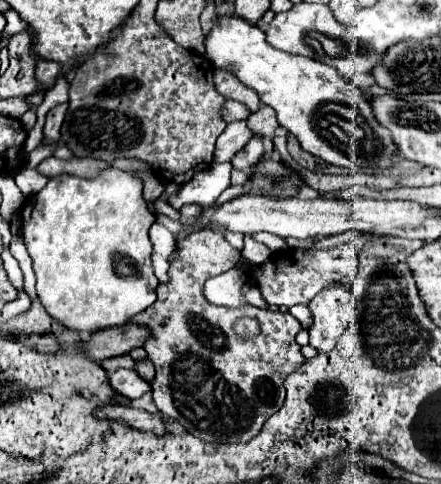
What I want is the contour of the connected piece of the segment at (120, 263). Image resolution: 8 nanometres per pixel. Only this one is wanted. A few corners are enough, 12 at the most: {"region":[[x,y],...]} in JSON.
{"region":[[130,172],[56,176],[22,230],[54,322],[94,334],[156,302]]}

